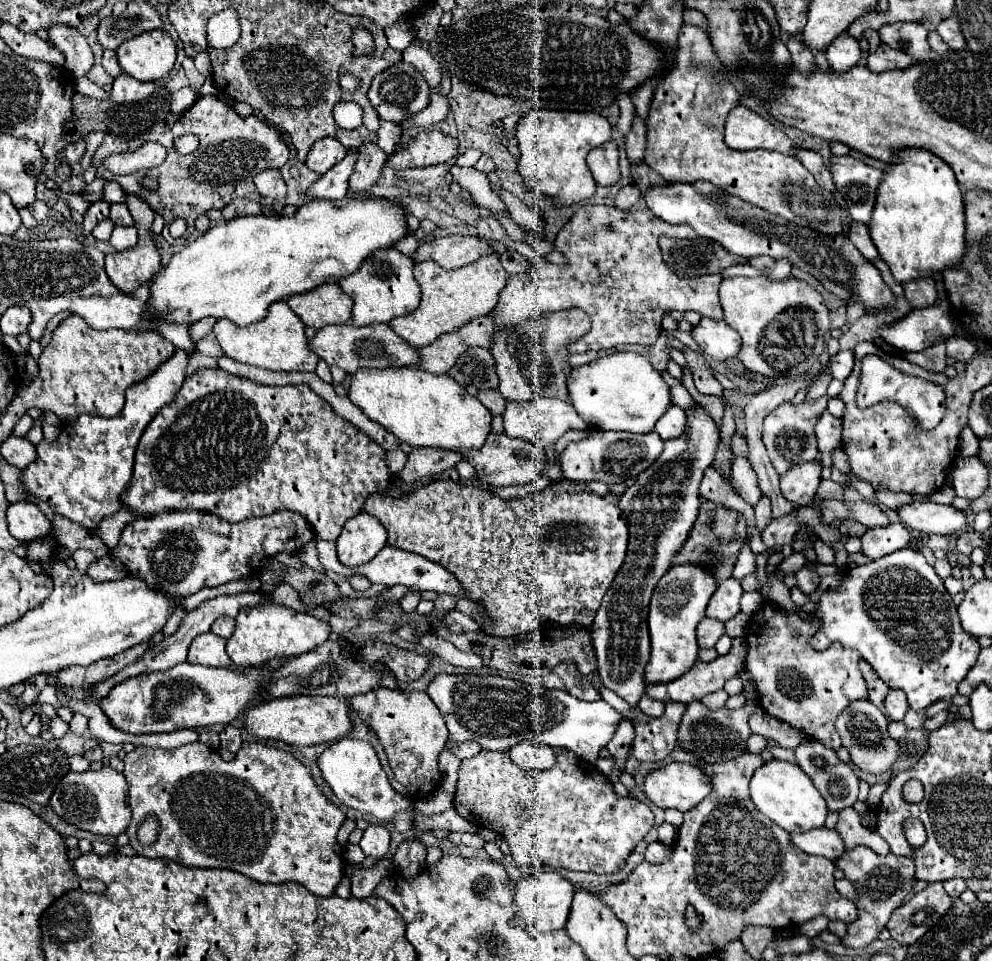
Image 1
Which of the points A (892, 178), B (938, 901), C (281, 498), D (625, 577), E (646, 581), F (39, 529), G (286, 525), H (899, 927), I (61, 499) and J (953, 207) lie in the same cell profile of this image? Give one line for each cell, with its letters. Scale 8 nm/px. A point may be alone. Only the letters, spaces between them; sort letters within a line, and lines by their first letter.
A J
B H
C
D E
F
G
I

